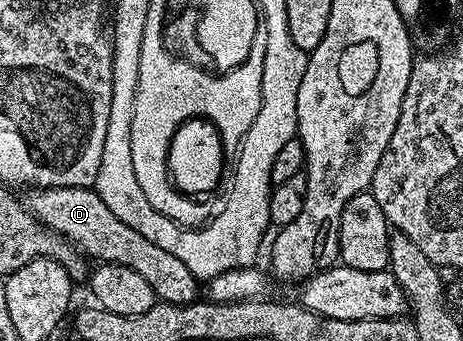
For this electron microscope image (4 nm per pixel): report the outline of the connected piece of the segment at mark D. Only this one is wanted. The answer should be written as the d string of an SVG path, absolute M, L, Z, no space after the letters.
M54 187L53 189L27 190L26 204L38 220L54 232L61 233L65 239L71 241L85 258L96 263L121 265L130 267L130 271L138 271L150 287L154 287L157 298L165 305L188 305L197 300L196 285L198 278L178 259L165 251L163 247L154 247L150 239L145 239L134 227L122 223L106 203L96 194L95 188L89 187Z

